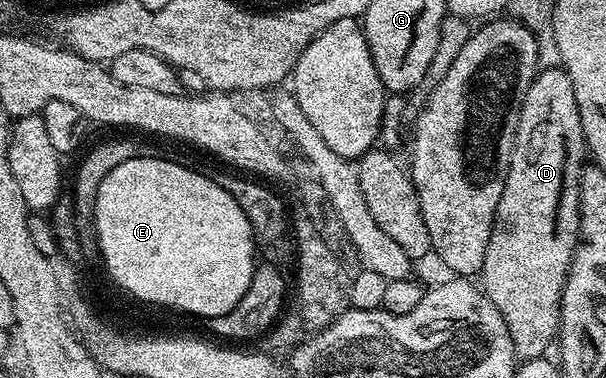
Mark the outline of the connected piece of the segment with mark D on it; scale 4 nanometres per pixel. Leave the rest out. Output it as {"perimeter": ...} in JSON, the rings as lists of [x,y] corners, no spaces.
{"perimeter":[[[561,67],[540,68],[531,81],[529,91],[525,91],[523,96],[505,191],[501,191],[501,203],[497,203],[497,215],[489,235],[489,247],[481,274],[481,288],[497,311],[501,311],[505,327],[509,327],[509,339],[513,339],[516,358],[523,361],[544,356],[550,345],[552,348],[559,331],[563,285],[567,281],[567,272],[571,270],[571,257],[580,242],[579,176],[584,171],[588,157],[577,95],[573,95],[573,79],[569,79]]]}

